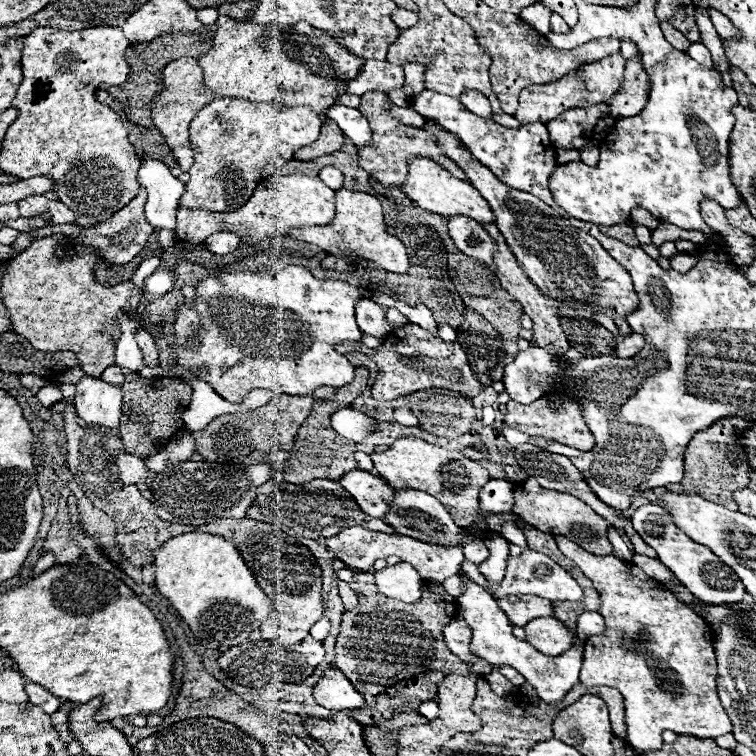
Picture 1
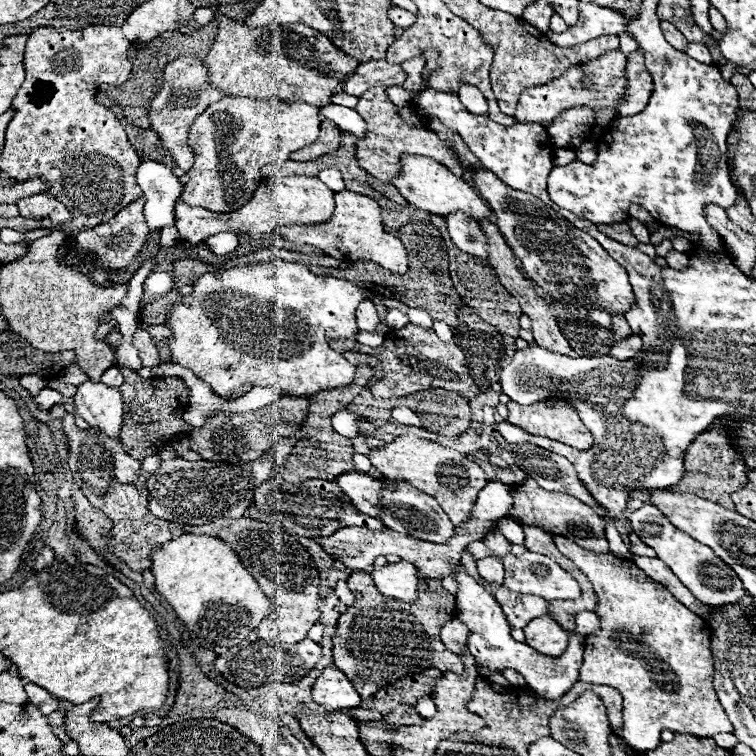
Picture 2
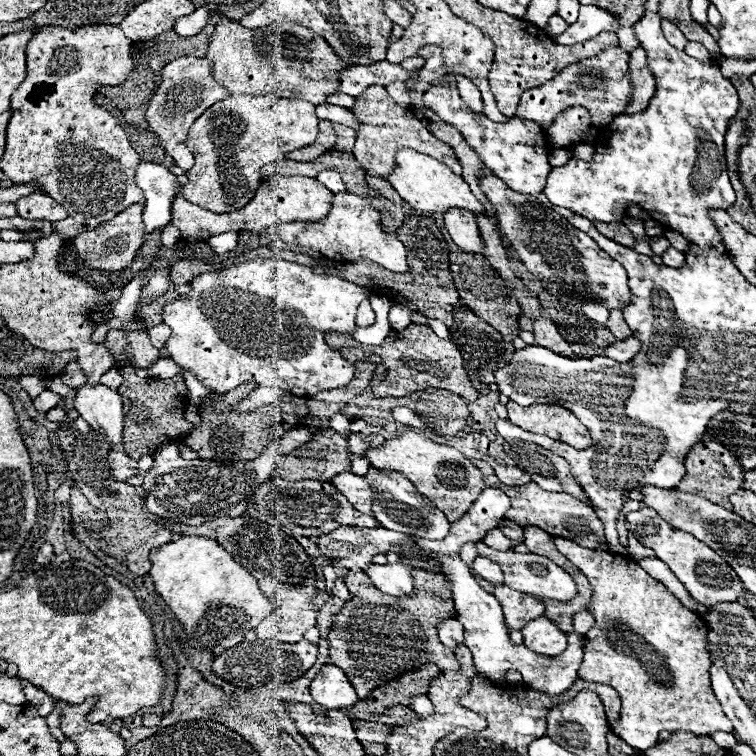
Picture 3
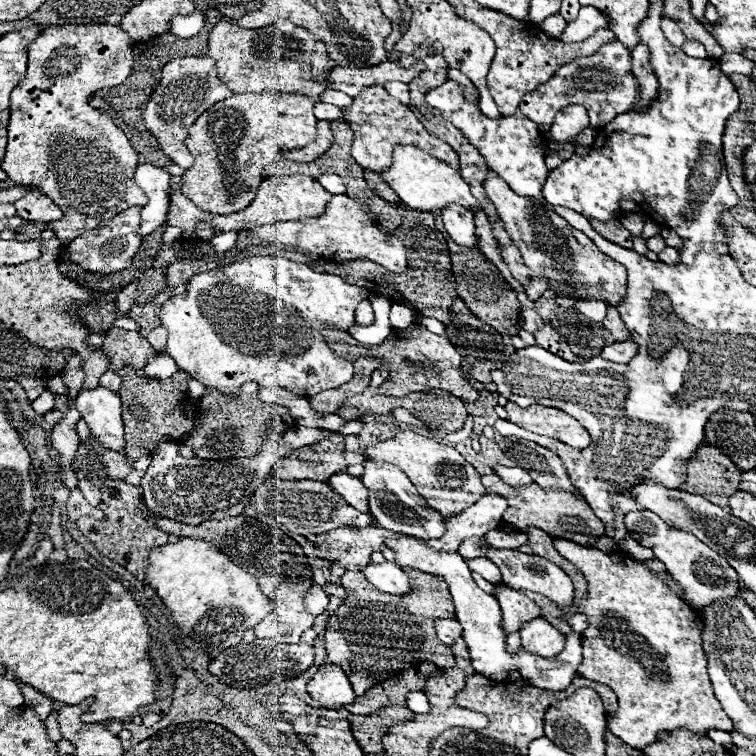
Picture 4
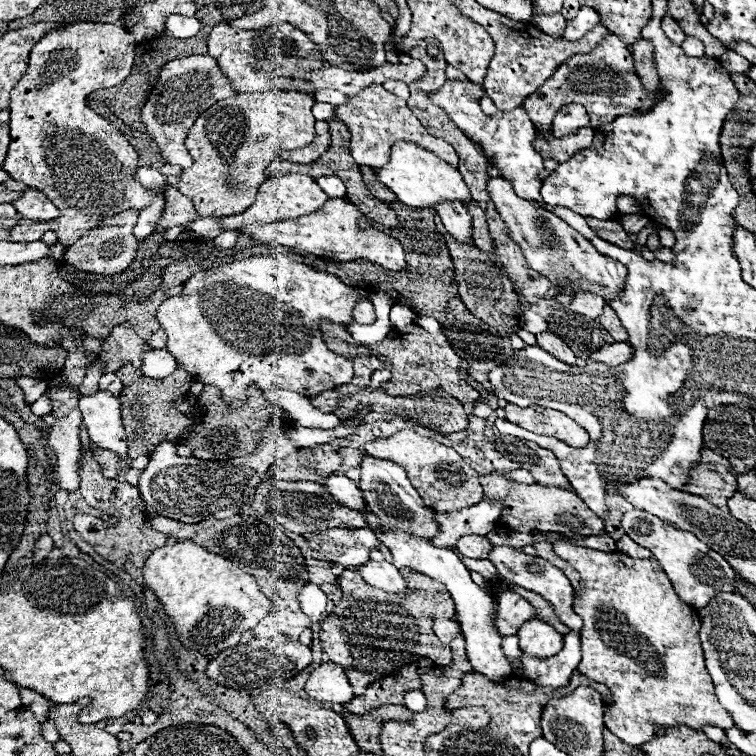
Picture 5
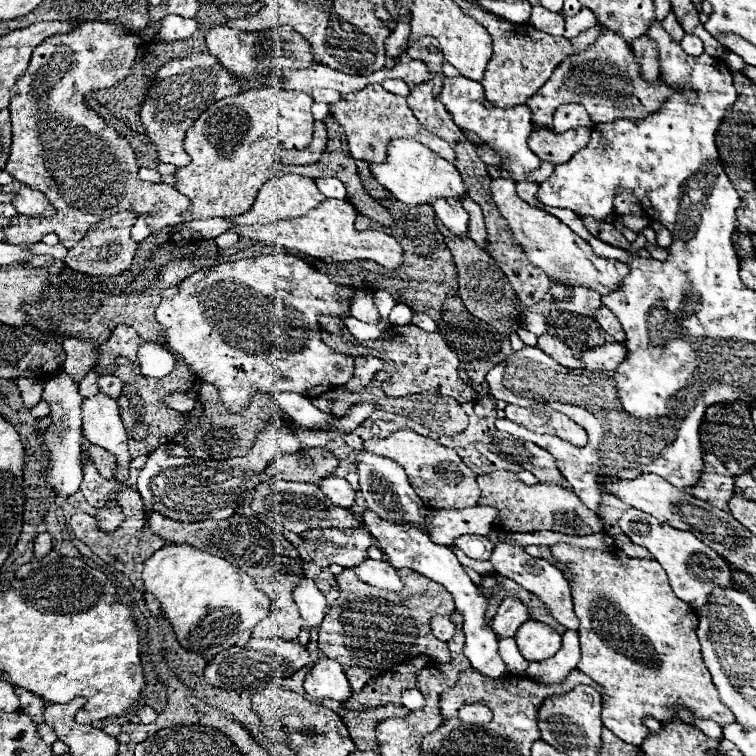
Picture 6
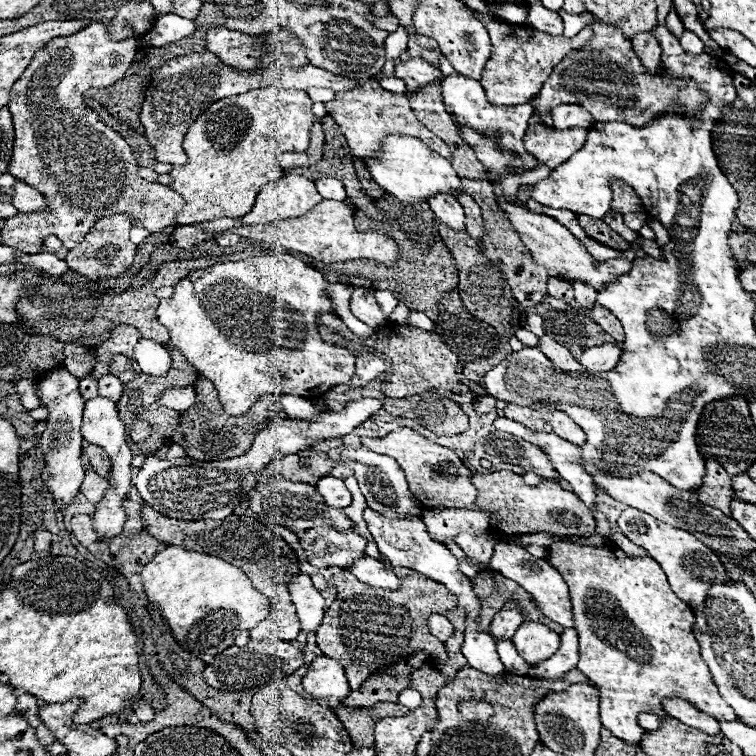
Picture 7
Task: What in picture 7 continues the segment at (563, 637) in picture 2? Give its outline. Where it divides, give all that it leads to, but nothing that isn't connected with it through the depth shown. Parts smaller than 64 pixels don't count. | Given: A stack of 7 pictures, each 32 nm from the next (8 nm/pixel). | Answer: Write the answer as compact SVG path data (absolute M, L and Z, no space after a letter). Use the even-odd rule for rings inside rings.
M526 620L512 636L512 644L528 664L538 664L542 660L548 660L558 650L560 634L552 632L540 622Z

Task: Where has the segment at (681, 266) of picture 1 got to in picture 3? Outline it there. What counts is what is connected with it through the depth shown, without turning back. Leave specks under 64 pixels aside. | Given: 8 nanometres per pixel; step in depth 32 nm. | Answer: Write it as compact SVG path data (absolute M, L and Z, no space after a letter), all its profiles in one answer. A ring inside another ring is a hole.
M668 248L664 254L660 254L660 258L664 260L664 264L666 266L674 266L674 268L678 268L678 266L682 266L684 264L684 254L682 252L678 252L676 248Z

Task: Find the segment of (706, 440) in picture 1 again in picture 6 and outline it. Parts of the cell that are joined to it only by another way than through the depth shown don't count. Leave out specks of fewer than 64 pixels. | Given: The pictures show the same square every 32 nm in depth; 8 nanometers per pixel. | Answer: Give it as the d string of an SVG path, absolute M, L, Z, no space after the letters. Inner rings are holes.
M704 454L704 472L700 482L686 490L688 494L728 512L728 500L734 496L734 476L728 474L724 462L720 462L714 454Z

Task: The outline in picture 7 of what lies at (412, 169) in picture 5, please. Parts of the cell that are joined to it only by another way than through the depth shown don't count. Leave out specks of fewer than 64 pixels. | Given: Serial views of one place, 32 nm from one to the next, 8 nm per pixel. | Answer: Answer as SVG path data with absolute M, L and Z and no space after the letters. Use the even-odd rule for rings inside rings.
M402 134L384 136L380 154L376 158L364 158L362 162L366 164L374 182L382 186L386 192L390 192L392 196L400 198L402 202L414 204L414 202L428 200L428 196L436 192L462 190L462 182L452 170L450 162L412 136L402 136Z

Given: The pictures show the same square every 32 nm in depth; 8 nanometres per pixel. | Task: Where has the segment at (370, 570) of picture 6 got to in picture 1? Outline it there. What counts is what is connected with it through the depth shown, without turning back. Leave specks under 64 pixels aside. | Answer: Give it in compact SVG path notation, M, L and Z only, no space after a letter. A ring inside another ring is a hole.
M398 562L394 566L386 566L382 570L374 570L372 574L376 578L378 590L384 596L402 600L406 604L414 604L414 602L420 600L422 578L418 576L418 572L410 564Z

